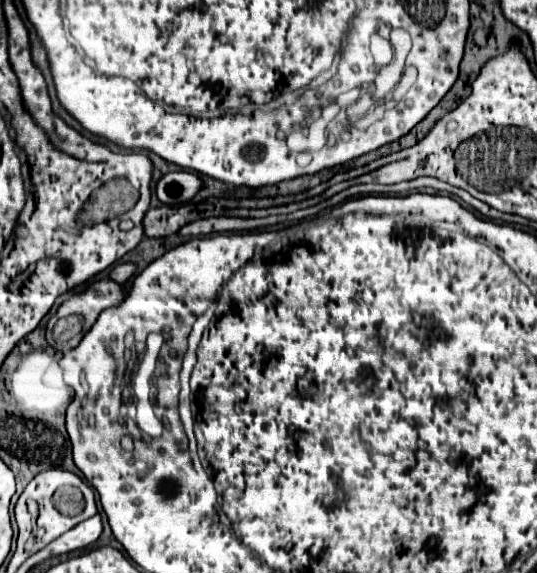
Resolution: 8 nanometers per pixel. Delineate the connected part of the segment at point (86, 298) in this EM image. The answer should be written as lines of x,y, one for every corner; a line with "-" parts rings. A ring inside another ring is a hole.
97,280
93,282
91,286
87,286
83,292
79,294
73,294
71,298
67,298
57,310
57,318
61,316
69,316
73,312
85,316
85,324
83,324
83,332
81,336
95,324
97,316
105,310
105,308
111,308
111,306
117,306
117,304
123,304
125,300
125,292
123,292
123,286
117,284
115,280

